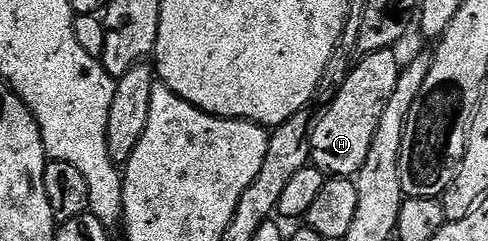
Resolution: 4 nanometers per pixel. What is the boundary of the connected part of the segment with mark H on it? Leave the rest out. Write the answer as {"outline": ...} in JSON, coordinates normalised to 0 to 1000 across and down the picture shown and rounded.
{"outline":[[[787,203],[766,220],[746,224],[740,257],[717,282],[711,328],[691,361],[686,411],[674,448],[650,490],[650,523],[633,581],[633,647],[639,680],[676,739],[721,739],[744,693],[744,660],[752,660],[752,627],[760,627],[760,577],[768,577],[768,539],[777,531],[777,494],[785,494],[785,461],[809,394],[809,344],[818,344],[818,311],[826,282],[824,257],[814,257],[811,216],[805,203]]]}

